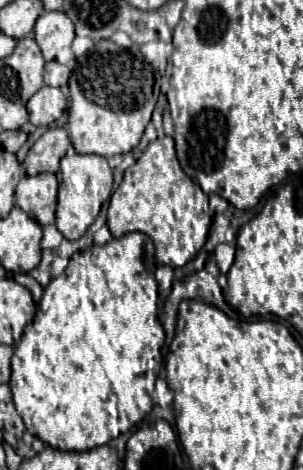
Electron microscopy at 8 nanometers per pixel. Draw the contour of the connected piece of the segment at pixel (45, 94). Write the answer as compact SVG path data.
M41 87L29 101L27 111L33 125L49 125L61 117L67 107L67 99L57 87Z

